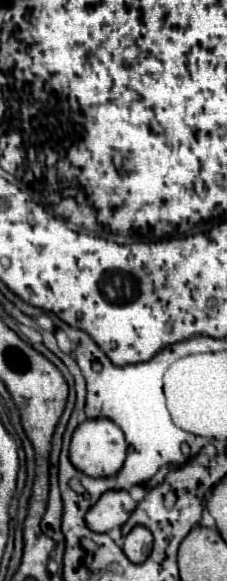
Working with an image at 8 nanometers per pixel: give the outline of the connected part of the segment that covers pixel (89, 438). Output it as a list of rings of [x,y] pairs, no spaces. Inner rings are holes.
[[[95,418],[95,420],[85,420],[75,428],[71,438],[69,458],[71,464],[77,470],[85,472],[87,476],[115,476],[125,462],[125,452],[127,452],[127,442],[123,430],[109,418]]]

